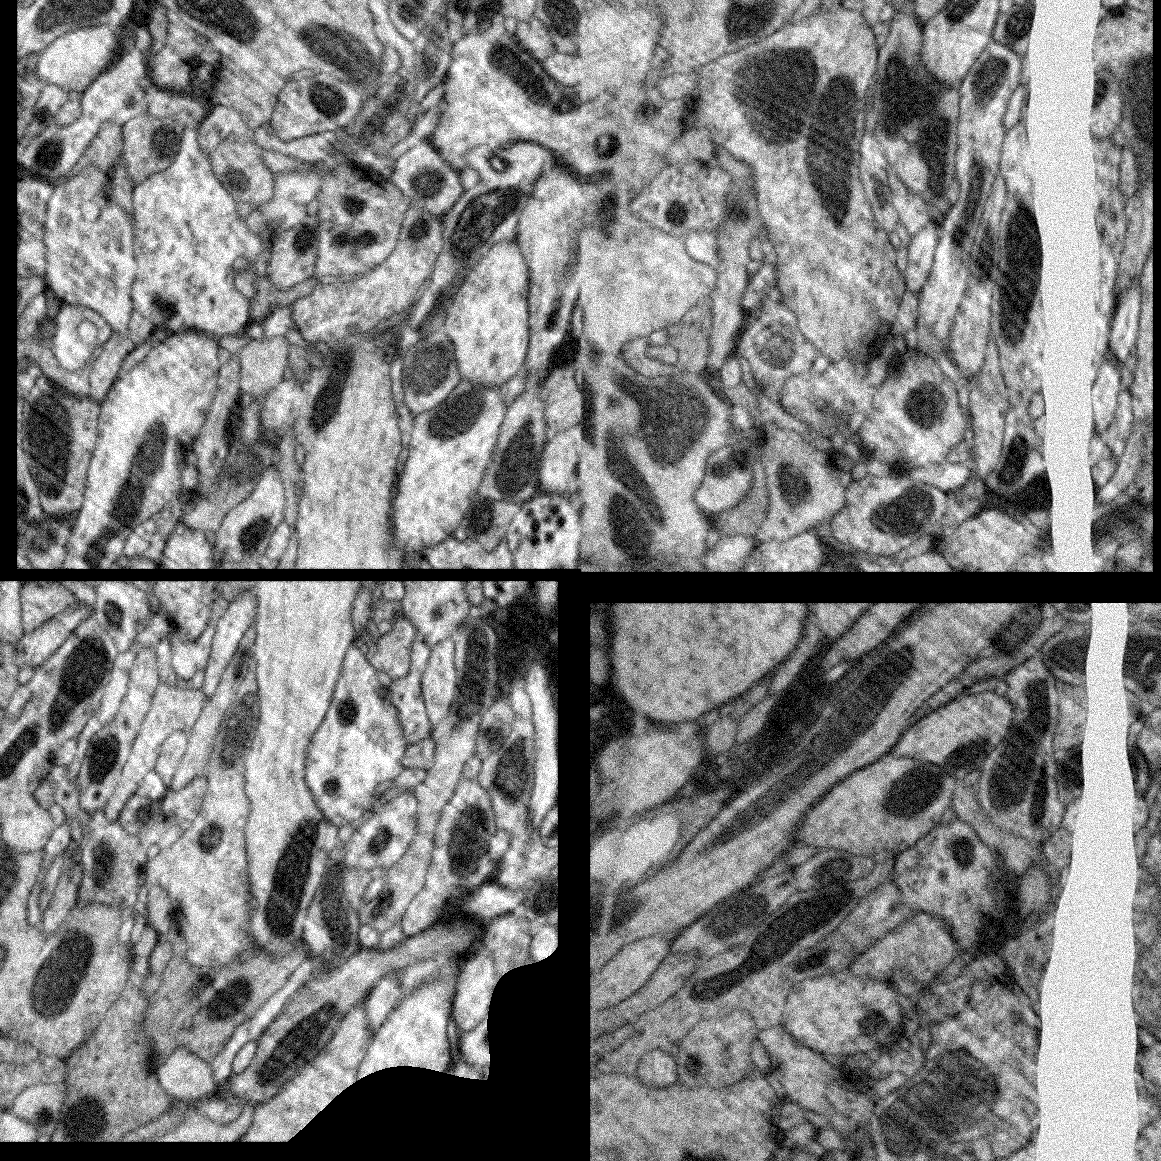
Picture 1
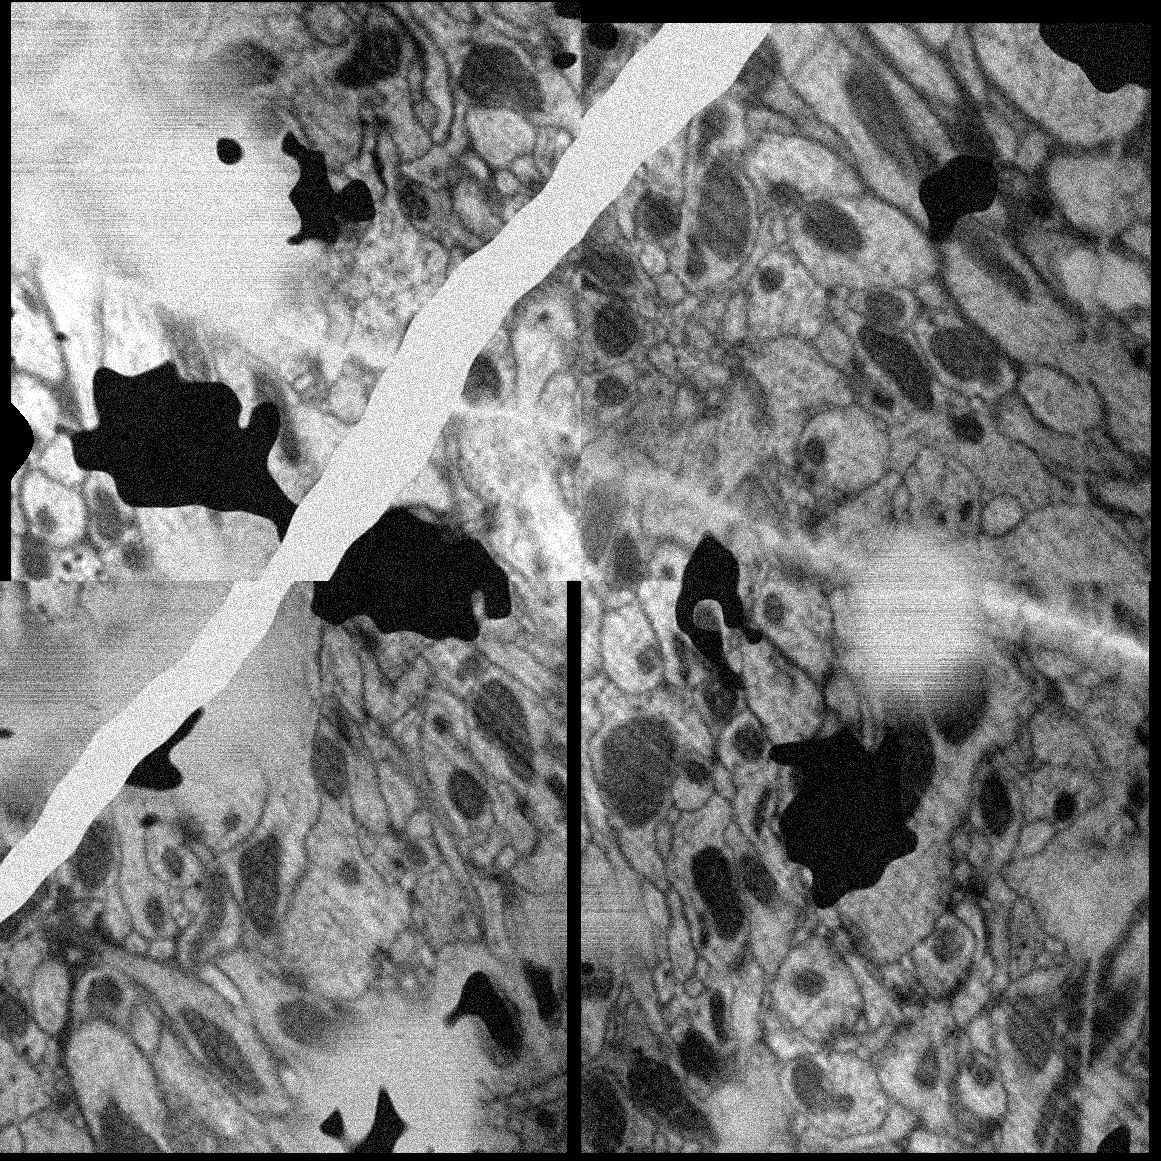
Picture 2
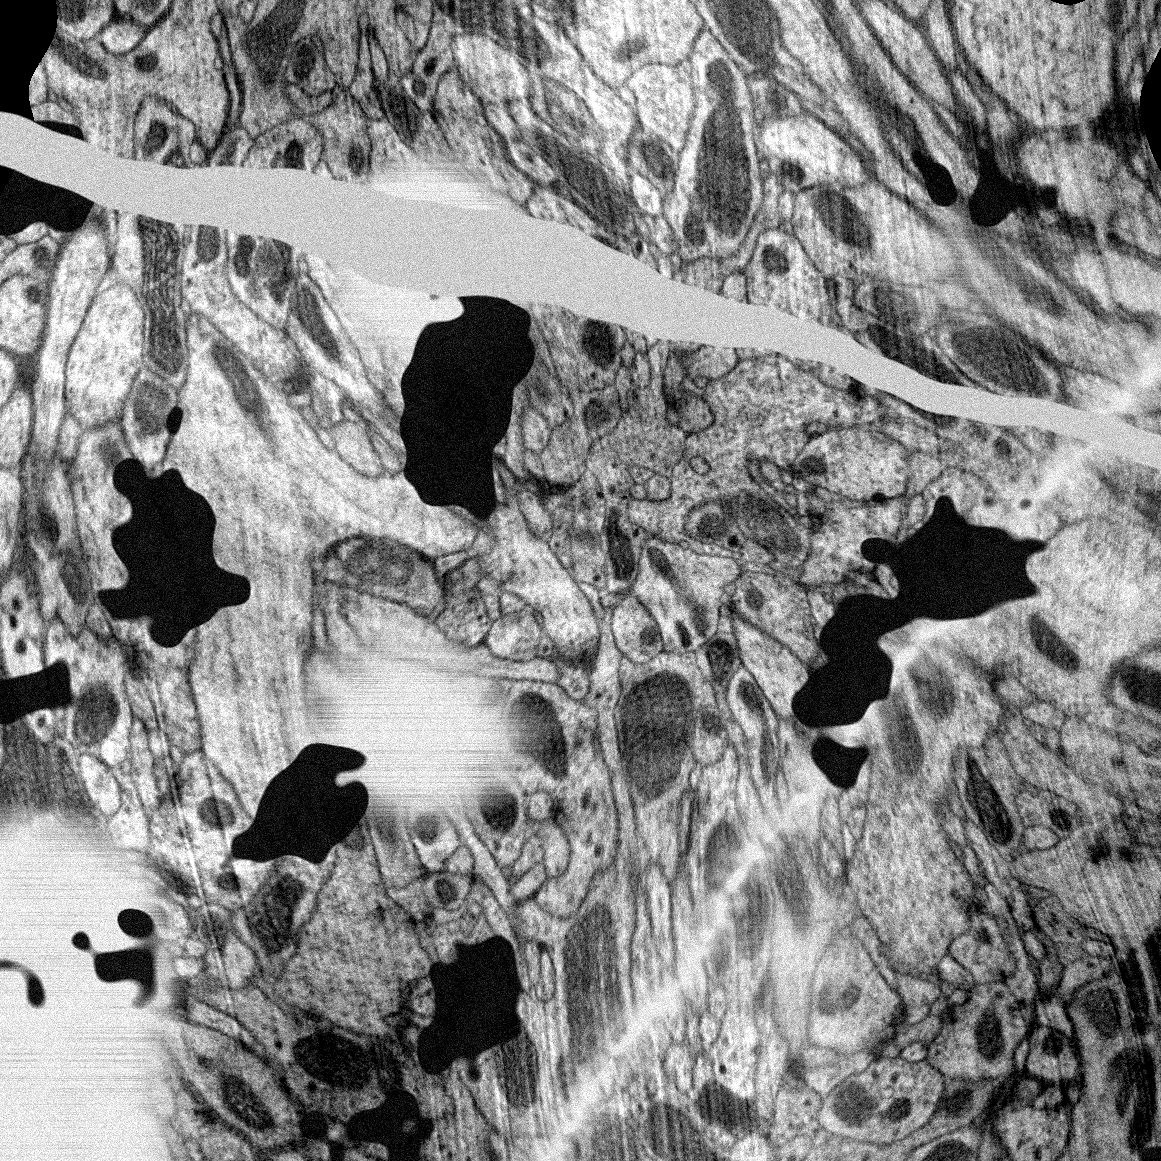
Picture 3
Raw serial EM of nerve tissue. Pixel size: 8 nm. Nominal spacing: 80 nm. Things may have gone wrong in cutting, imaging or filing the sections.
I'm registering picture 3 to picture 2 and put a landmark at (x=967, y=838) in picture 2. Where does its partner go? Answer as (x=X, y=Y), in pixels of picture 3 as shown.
(x=969, y=837)

